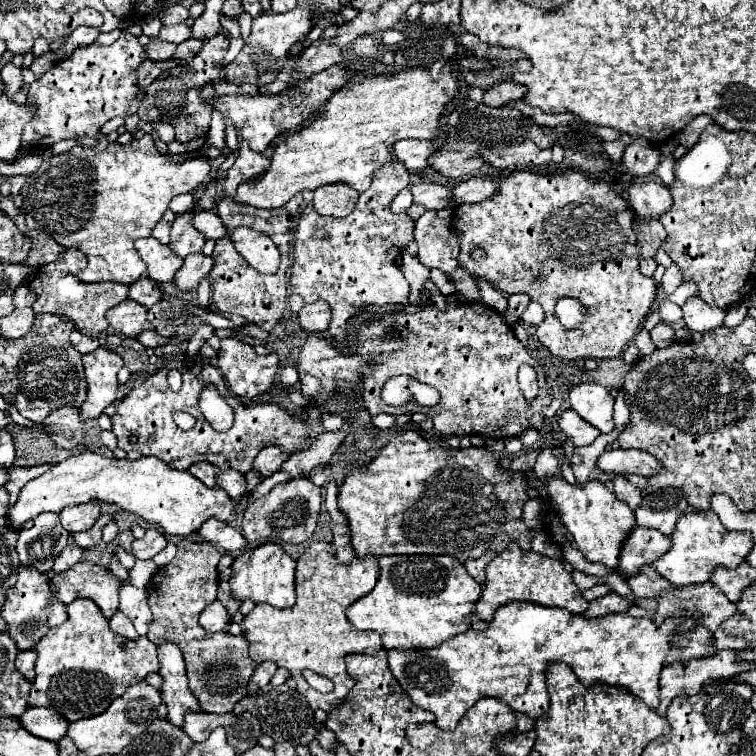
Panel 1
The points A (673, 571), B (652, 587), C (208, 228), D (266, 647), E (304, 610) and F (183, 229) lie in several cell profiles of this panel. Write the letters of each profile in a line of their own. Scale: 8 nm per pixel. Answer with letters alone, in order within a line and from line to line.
A
B
C
D E
F

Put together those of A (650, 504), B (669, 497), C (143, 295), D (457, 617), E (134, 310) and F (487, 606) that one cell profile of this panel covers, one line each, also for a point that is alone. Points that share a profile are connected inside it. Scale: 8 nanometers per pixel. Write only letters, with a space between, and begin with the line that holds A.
A B
C
D
E
F

